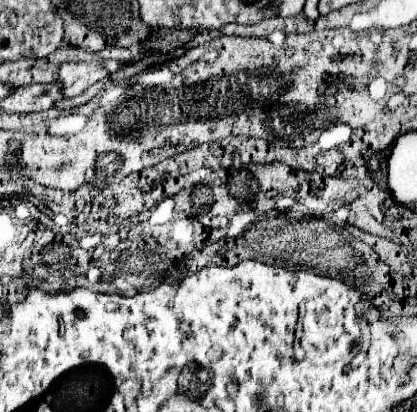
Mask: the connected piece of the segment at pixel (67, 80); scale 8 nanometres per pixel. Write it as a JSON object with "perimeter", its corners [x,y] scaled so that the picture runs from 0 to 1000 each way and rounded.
{"perimeter":[[[216,148],[216,153],[149,153],[139,197],[153,206],[153,235],[192,231],[201,216],[225,206],[240,192],[264,187],[249,167],[249,148]]]}

